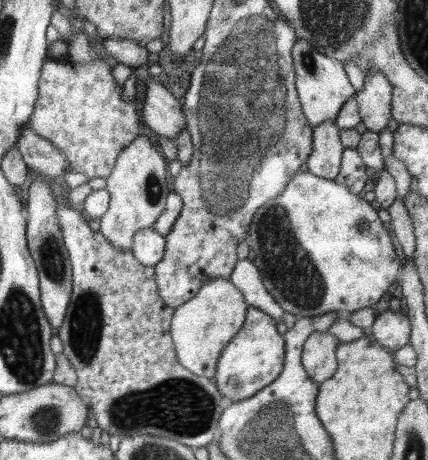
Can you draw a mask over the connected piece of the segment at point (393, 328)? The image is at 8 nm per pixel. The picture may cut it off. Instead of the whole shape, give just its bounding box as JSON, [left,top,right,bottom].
[371,309,410,351]

